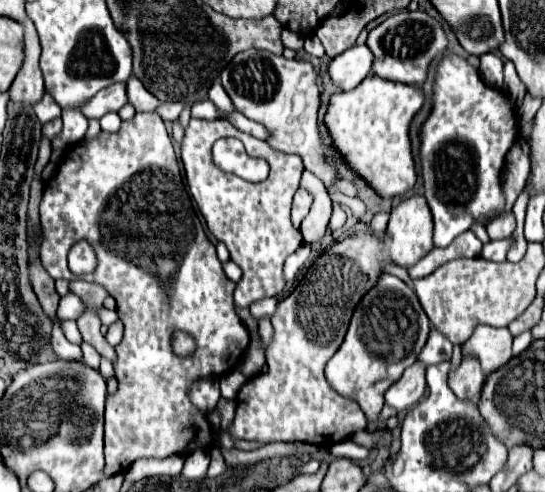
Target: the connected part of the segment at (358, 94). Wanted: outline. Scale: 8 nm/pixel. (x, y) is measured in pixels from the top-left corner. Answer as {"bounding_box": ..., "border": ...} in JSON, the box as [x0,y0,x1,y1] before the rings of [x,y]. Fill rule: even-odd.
{"bounding_box":[323,75,423,197],"border":[[[369,75],[351,91],[331,95],[323,123],[329,131],[333,149],[345,165],[381,197],[405,197],[415,185],[415,163],[409,143],[409,123],[423,105],[423,91],[413,85],[385,81]]]}

